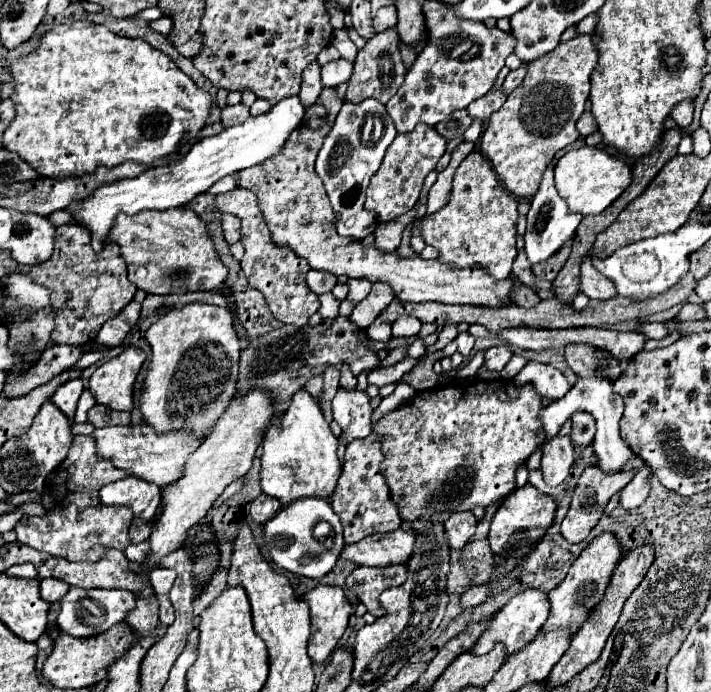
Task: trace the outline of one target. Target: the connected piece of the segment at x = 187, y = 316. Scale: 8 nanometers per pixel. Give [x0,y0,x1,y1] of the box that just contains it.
[140,303,240,433]

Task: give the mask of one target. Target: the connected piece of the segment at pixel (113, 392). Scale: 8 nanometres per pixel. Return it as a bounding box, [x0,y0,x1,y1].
[90,347,146,411]

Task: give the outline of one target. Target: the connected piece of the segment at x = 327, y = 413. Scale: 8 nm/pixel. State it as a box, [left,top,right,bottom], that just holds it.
[318,365,340,423]

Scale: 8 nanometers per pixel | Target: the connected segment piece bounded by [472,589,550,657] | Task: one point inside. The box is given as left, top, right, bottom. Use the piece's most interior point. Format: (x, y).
(518, 623)

